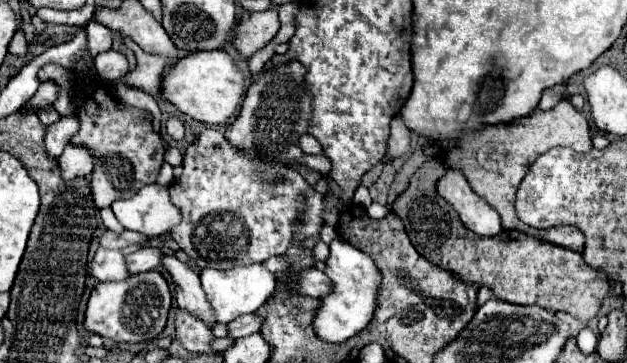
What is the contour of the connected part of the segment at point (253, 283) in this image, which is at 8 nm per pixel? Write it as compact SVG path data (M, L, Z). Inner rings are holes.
M251 264L251 266L235 266L231 270L201 270L201 286L205 290L207 300L211 302L215 320L221 324L233 322L237 316L255 312L261 304L269 300L269 296L275 292L275 274L263 268L263 264Z

